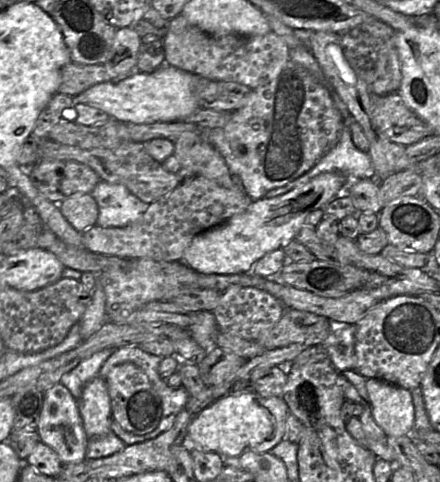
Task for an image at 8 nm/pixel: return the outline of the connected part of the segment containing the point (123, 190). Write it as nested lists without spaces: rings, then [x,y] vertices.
[[[100,180],[90,194],[98,204],[96,225],[101,227],[128,226],[136,222],[149,207],[124,185],[104,180]]]

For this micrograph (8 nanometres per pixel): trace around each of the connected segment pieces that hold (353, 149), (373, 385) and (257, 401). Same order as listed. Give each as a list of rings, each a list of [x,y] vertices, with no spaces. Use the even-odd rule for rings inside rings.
[[[344,125],[337,143],[308,172],[285,186],[268,191],[265,197],[283,195],[295,187],[306,184],[323,172],[339,172],[354,180],[373,179],[375,171],[372,161],[368,153],[356,147],[347,125]]]
[[[366,378],[372,413],[387,436],[410,435],[415,411],[411,391],[377,378]]]
[[[228,393],[197,414],[188,426],[186,436],[203,451],[236,457],[247,451],[269,452],[285,434],[289,407],[281,396],[263,397],[258,393]]]

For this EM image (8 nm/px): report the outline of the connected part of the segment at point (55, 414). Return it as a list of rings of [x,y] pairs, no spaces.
[[[61,382],[43,393],[44,402],[37,427],[40,441],[53,449],[64,465],[82,462],[86,459],[89,439],[84,430],[77,400]]]

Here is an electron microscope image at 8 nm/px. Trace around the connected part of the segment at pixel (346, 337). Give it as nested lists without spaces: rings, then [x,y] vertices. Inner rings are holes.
[[[334,325],[334,330],[328,335],[323,344],[326,347],[330,362],[338,372],[355,369],[354,325]]]

